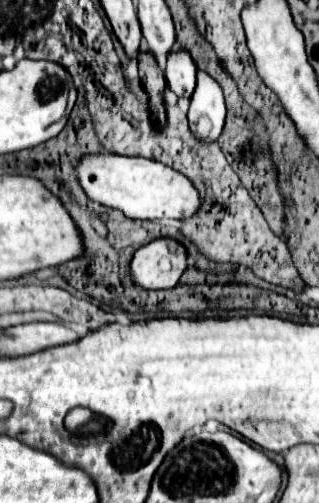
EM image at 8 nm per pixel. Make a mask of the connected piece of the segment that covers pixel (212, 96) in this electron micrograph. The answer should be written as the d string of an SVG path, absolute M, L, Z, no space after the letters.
M197 70L197 86L189 106L189 126L203 142L219 138L225 120L223 90L205 70Z

